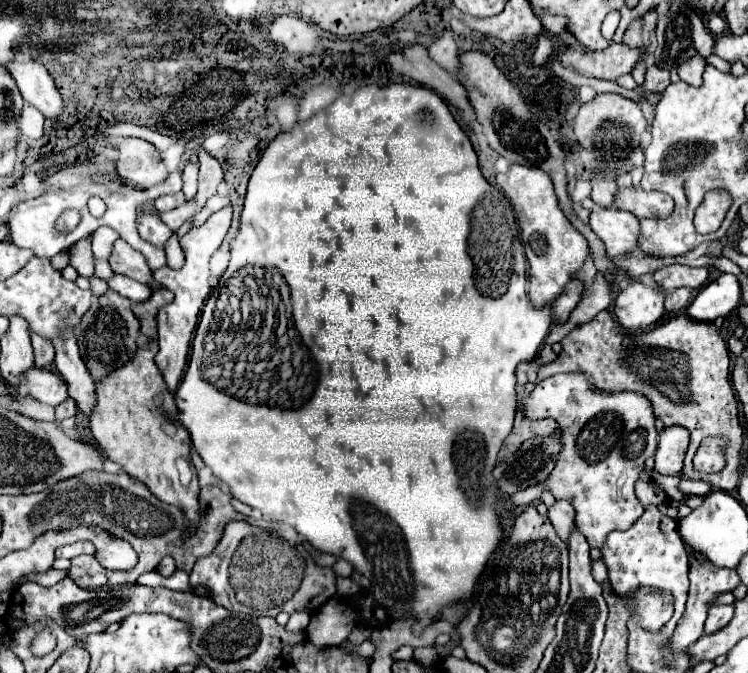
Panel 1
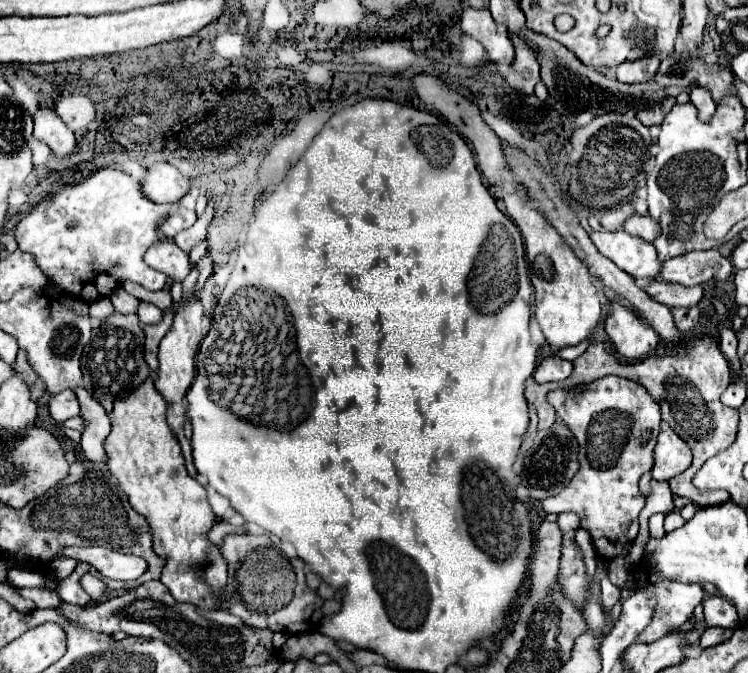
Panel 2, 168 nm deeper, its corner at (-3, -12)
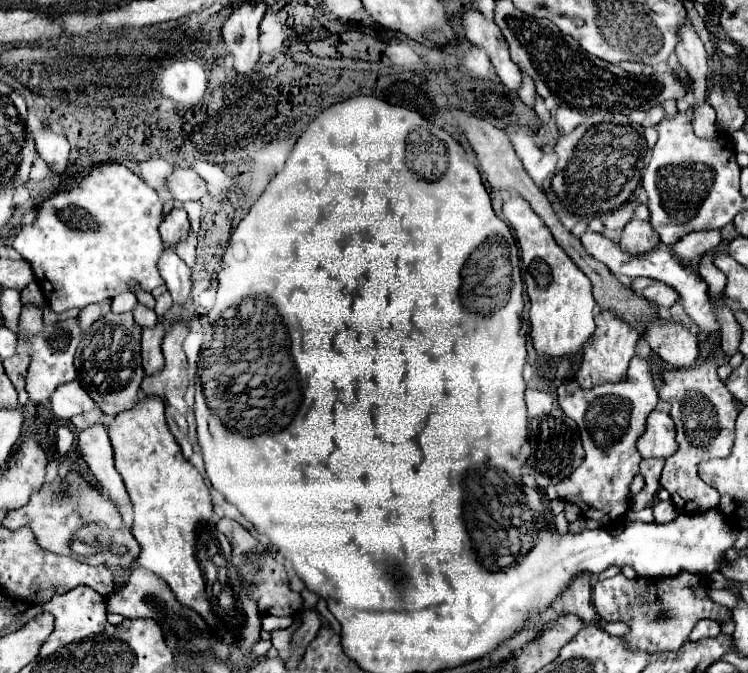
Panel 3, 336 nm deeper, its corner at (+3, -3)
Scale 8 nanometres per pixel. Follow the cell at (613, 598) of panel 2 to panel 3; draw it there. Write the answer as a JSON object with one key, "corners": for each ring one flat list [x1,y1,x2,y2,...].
{"corners":[[618,573,594,585,592,601,604,621,624,621,628,625,628,633,622,635,622,639,628,639,628,647,638,647,638,651,648,651,652,655,656,651,680,649,700,619,716,619,718,623,724,623,732,617,728,607,710,599,708,583,708,575,694,573,682,573,672,579,626,579]]}

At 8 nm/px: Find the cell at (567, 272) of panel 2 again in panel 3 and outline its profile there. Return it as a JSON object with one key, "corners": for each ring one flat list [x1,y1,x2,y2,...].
{"corners":[[510,195,502,207,504,221,514,229,522,255,522,277,530,297,530,337,540,355,560,359,582,351,594,333,594,297,590,279,554,243,552,233,520,195]]}

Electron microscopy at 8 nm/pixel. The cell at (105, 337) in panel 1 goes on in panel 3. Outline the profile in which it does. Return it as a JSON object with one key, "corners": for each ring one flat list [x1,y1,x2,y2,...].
{"corners":[[108,313,82,335,82,341,76,349,76,379,106,415,118,415,136,405,144,377,140,335,142,327,134,321,132,313]]}

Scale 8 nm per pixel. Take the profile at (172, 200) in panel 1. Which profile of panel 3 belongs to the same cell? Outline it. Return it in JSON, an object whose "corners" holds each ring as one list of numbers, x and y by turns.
{"corners":[[172,209,170,215,166,215,164,221,160,223,162,241,168,247,174,247,180,241,184,241,188,237,188,231,190,231,190,223,188,223,188,215,184,209]]}

